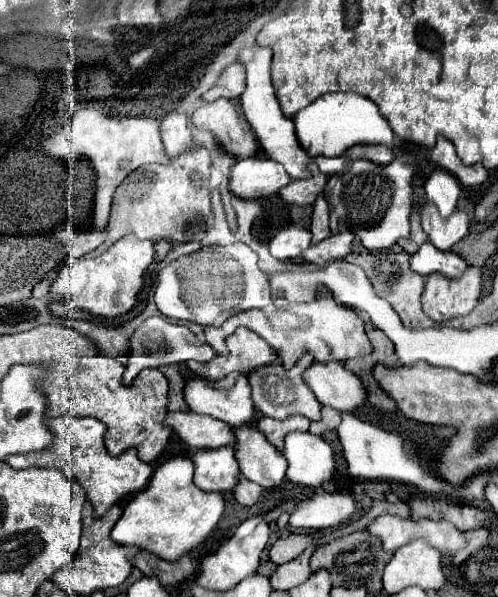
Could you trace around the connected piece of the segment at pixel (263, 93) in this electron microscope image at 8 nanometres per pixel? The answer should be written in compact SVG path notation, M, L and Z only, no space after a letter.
M253 45L253 47L243 47L237 55L237 61L245 65L247 69L247 89L241 95L241 107L245 113L245 119L249 121L249 125L253 127L263 151L267 153L269 159L279 161L285 171L293 177L293 179L307 179L309 177L309 155L305 153L305 149L299 145L297 137L295 137L295 125L289 117L285 117L281 113L281 107L277 103L273 85L271 85L271 49L261 47L261 45Z

